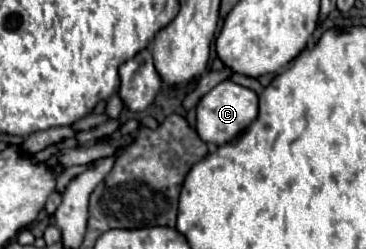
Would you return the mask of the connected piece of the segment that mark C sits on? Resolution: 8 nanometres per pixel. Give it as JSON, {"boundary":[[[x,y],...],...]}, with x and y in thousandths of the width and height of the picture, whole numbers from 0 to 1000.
{"boundary":[[[609,325],[549,390],[538,422],[538,534],[555,566],[615,582],[702,478],[702,373],[637,325]]]}

